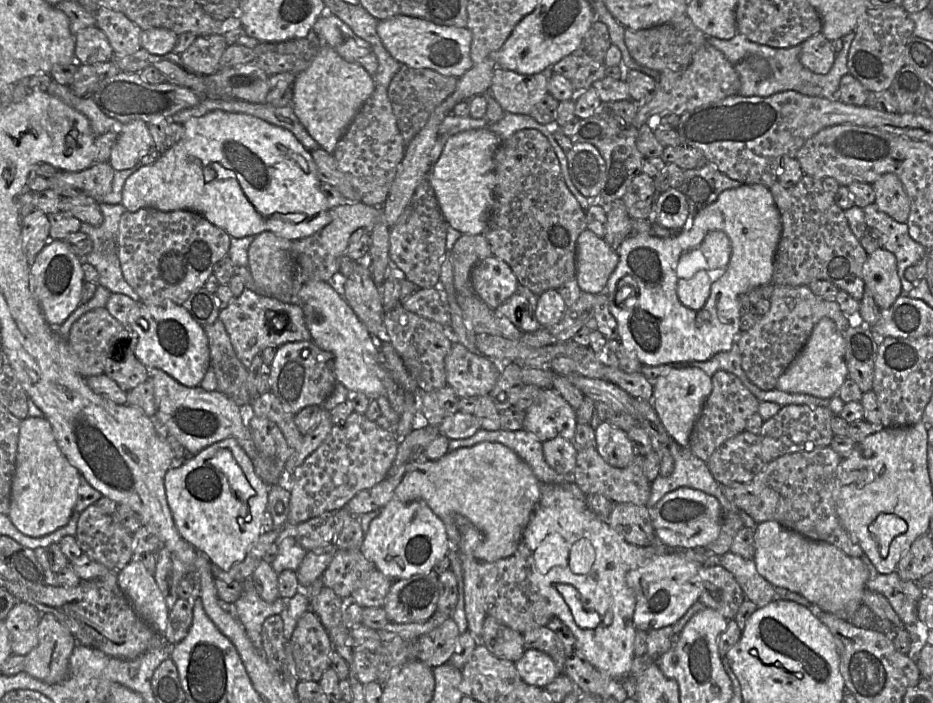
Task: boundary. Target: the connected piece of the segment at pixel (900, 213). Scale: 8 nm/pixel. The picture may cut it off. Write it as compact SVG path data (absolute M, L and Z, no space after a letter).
M885 173L872 184L874 203L879 210L899 223L906 223L910 213L910 202L904 186L894 173Z

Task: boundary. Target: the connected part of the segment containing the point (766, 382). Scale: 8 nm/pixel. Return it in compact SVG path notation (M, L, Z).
M776 284L769 311L748 331L740 332L737 344L742 355L742 368L749 380L764 391L776 388L779 377L798 356L814 326L823 318L830 318L838 330L845 332L850 322L837 302L813 294L809 286Z

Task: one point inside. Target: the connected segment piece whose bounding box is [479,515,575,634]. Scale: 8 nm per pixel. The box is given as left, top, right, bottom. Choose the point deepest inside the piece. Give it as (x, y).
(516, 593)

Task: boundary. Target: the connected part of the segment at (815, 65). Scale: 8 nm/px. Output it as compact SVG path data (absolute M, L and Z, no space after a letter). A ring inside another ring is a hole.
M819 32L801 44L801 64L816 74L826 74L835 61L836 53L831 41Z

